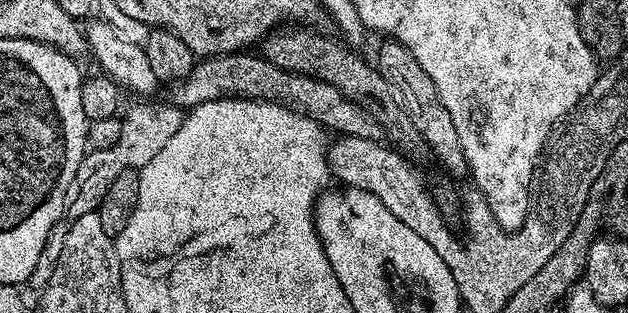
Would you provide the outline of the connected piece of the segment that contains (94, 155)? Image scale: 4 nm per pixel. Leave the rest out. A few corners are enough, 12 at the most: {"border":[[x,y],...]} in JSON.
{"border":[[138,101],[116,145],[83,155],[62,218],[30,274],[40,293],[71,221],[97,211],[120,173],[146,167],[180,129],[183,108]]}

